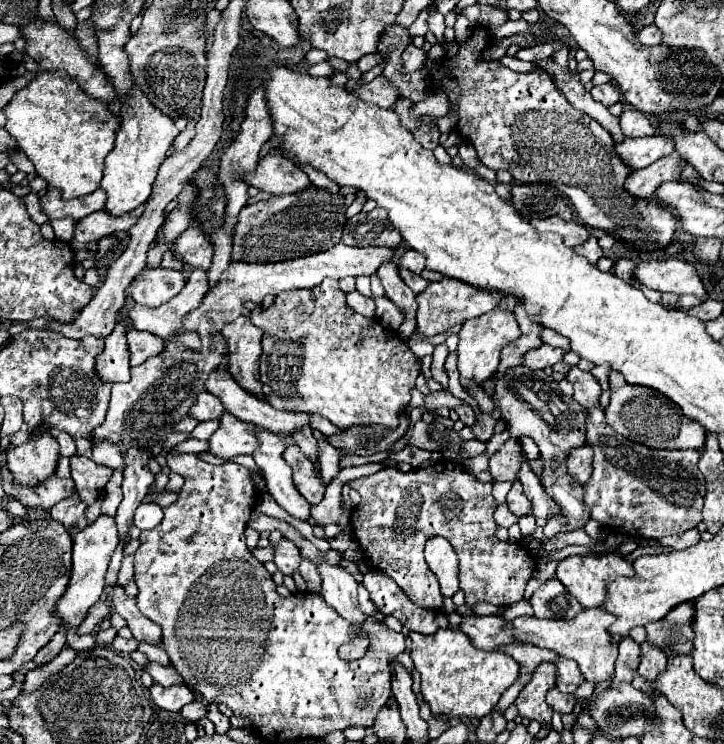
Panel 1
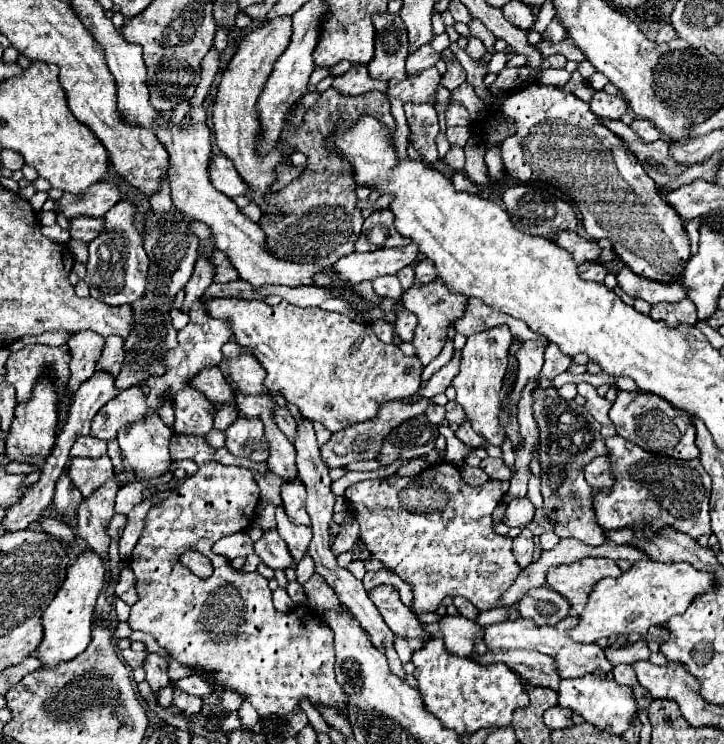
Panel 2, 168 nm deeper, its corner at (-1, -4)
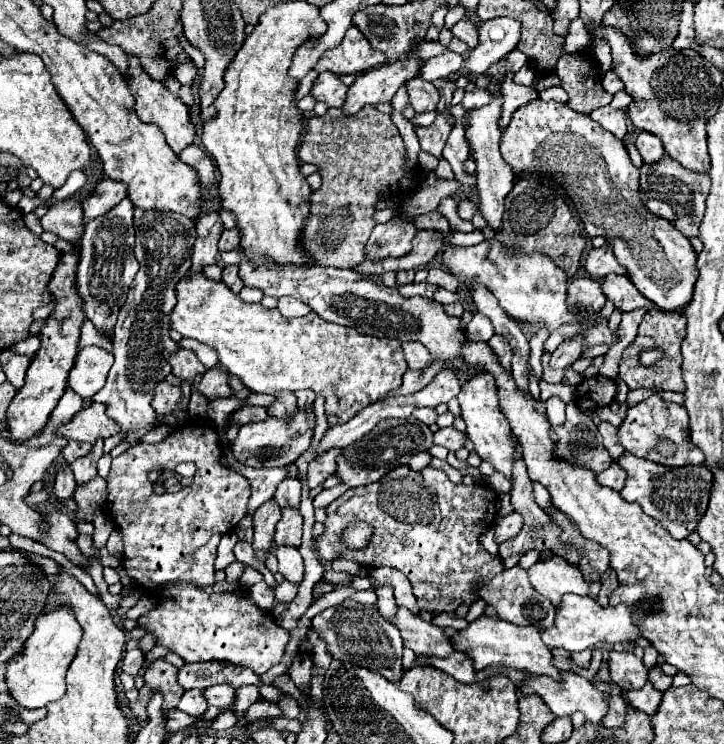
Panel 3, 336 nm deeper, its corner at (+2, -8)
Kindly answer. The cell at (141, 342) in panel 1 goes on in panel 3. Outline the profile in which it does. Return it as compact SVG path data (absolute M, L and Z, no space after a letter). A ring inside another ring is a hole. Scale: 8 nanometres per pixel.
M84 347L68 377L68 387L74 389L84 399L90 399L104 387L108 369L112 367L112 353L102 347Z

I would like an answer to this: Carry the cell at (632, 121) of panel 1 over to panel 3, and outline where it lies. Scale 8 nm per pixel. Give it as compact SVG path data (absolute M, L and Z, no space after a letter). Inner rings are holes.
M642 131L638 133L636 137L636 147L642 155L642 159L646 163L652 163L652 161L658 161L662 155L664 155L664 149L662 149L662 141L654 135L654 133L648 133L648 131Z

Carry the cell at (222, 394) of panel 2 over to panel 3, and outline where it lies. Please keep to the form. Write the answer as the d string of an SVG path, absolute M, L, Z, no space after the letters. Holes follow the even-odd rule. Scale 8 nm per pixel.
M182 347L170 357L170 365L172 365L172 373L182 381L196 379L198 375L202 375L206 371L206 367L196 357L196 353L182 349Z

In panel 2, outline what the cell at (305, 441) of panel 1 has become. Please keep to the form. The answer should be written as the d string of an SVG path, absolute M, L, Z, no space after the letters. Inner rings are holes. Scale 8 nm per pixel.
M275 407L275 409L273 409L273 419L275 419L277 427L279 427L289 439L295 437L295 419L291 417L289 409L285 409L285 407Z

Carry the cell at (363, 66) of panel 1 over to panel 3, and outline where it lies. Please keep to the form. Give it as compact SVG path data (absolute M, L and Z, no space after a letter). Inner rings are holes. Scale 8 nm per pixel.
M320 73L310 93L316 97L316 101L324 101L328 107L342 107L346 101L346 91L348 87L340 81L338 75Z

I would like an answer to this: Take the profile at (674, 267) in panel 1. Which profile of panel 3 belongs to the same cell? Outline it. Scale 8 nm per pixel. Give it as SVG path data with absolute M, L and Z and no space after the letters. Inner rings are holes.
M608 275L602 283L604 295L622 311L634 311L638 307L652 309L654 305L634 287L628 275Z

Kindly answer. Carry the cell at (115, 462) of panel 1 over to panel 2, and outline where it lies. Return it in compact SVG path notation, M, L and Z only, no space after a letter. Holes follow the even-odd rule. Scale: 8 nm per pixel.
M91 435L79 437L75 441L75 445L71 447L71 459L73 457L89 457L89 459L95 459L95 457L101 457L103 453L107 453L107 443L95 439Z

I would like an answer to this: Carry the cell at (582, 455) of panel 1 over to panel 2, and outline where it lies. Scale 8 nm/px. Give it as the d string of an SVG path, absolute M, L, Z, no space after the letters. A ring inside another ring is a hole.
M597 457L585 467L585 479L593 489L611 487L615 483L615 477L611 473L611 463L607 457Z

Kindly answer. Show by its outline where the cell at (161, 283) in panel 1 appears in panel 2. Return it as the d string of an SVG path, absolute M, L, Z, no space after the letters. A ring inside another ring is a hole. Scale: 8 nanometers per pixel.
M119 201L105 215L105 229L89 243L89 259L87 259L87 275L83 281L89 287L93 299L103 301L107 305L127 305L143 297L143 289L147 283L147 255L143 251L141 233L133 225L135 205L131 201Z

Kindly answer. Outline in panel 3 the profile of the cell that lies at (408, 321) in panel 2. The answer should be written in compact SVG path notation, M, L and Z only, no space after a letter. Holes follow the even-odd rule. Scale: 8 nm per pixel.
M406 341L406 343L402 343L402 349L404 349L410 369L426 369L430 365L432 357L430 357L428 349L424 349L424 345L420 345L418 341Z

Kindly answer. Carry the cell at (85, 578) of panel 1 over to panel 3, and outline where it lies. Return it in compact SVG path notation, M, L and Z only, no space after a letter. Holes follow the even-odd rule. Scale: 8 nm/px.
M60 605L50 613L42 613L36 619L36 629L28 637L22 655L16 661L10 661L6 671L6 685L10 695L18 701L20 707L36 709L46 707L50 701L58 701L66 693L64 675L76 657L78 645L82 641L82 629L72 613L72 607Z

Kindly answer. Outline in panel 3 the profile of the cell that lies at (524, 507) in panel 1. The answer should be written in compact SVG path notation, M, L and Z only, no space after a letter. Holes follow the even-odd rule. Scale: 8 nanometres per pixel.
M512 511L510 515L504 515L504 517L498 517L494 521L494 531L496 531L496 543L502 543L502 541L508 541L512 537L516 537L522 529L522 521L518 517L516 511Z

